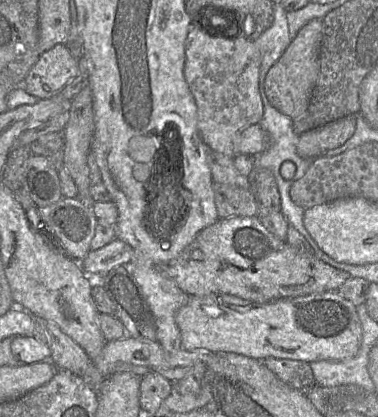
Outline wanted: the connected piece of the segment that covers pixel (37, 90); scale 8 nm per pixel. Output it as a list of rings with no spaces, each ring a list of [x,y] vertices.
[[[56,44],[40,54],[18,88],[40,100],[48,99],[60,93],[77,75],[78,60],[65,44]]]

